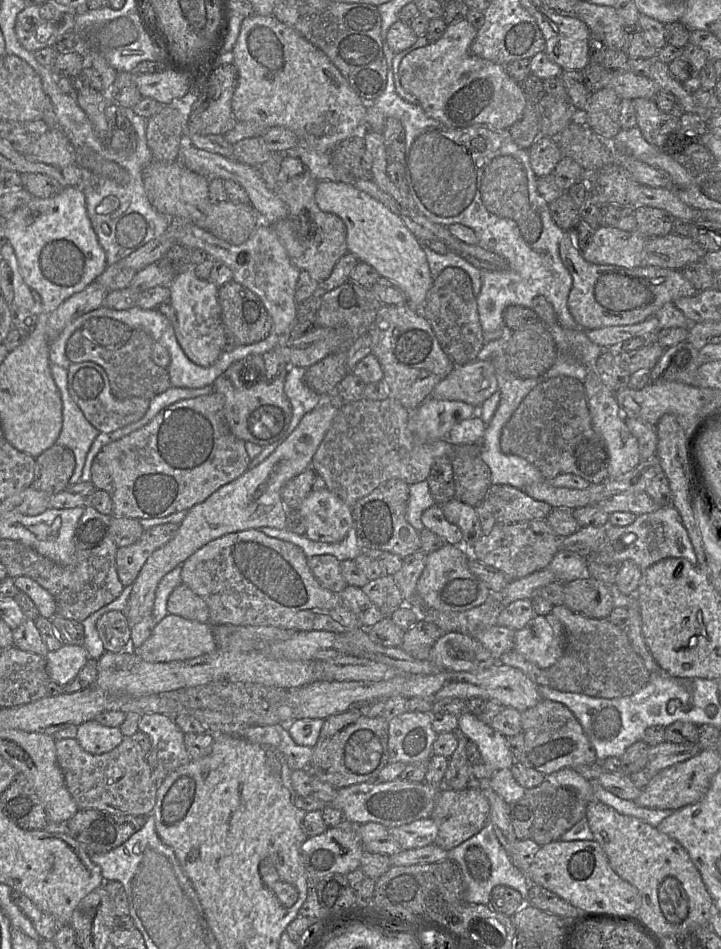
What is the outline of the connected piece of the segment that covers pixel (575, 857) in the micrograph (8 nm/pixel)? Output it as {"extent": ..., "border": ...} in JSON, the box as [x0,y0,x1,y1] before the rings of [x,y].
{"extent":[525,840,640,914],"border":[[[558,840],[541,846],[525,874],[531,884],[552,891],[580,911],[632,914],[640,906],[638,889],[612,869],[606,853],[595,840]]]}

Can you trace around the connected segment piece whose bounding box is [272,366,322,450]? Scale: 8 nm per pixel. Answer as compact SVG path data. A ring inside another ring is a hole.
M290 366L284 382L284 392L292 407L292 419L284 435L272 443L272 450L280 446L287 437L295 430L303 416L313 410L322 399L322 396L309 389L304 376L306 369L298 366Z

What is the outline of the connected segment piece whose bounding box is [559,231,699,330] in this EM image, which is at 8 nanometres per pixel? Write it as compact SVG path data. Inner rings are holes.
M568 231L559 243L559 253L573 279L568 308L583 330L636 324L654 316L664 304L699 292L677 269L654 266L625 268L590 263L576 248Z

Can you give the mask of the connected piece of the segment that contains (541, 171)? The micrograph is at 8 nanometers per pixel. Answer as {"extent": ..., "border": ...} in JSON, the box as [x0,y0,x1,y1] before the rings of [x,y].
{"extent":[528,137,562,177],"border":[[[538,137],[528,149],[530,165],[539,177],[551,175],[562,158],[556,138]]]}

